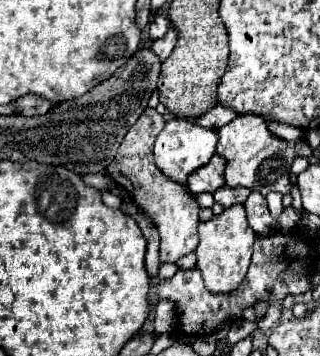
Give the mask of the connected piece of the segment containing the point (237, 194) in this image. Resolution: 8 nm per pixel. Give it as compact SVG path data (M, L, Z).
M220 188L214 192L214 200L220 202L224 208L232 206L232 204L244 204L244 200L248 198L250 192L246 192L244 188Z

